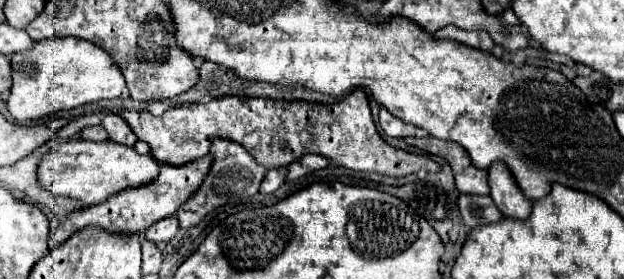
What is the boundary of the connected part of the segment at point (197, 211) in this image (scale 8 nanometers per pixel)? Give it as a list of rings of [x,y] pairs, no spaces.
[[[216,138],[216,140],[212,140],[210,154],[214,156],[214,166],[210,168],[206,182],[200,186],[198,194],[194,194],[194,198],[190,198],[190,202],[186,202],[186,206],[182,206],[182,210],[178,210],[178,214],[176,214],[180,220],[180,228],[196,226],[208,212],[212,212],[214,208],[218,208],[220,204],[224,204],[232,198],[254,196],[260,188],[262,178],[266,176],[266,168],[260,166],[246,148],[238,146],[238,142],[226,142],[224,138]]]

